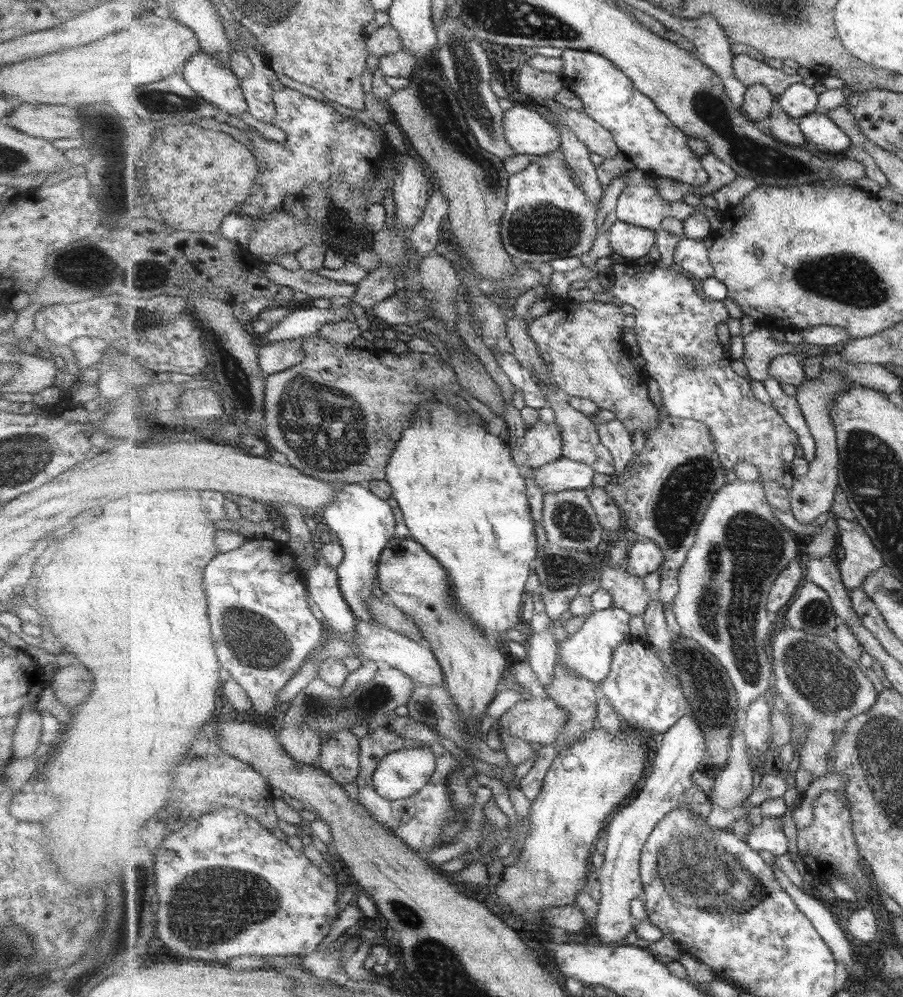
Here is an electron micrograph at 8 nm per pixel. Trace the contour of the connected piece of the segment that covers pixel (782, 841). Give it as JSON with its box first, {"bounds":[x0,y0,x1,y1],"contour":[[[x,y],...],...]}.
{"bounds":[746,817,789,856],"contour":[[[774,817],[765,818],[764,824],[755,827],[746,834],[746,841],[757,852],[768,850],[776,856],[787,854],[789,850],[789,838],[783,834],[783,825],[776,824]]]}

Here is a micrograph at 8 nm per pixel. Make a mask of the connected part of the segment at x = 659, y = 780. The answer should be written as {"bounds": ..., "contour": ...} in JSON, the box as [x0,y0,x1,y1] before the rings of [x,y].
{"bounds":[595,712,714,945],"contour":[[[691,712],[679,720],[667,735],[661,736],[657,741],[652,773],[645,778],[636,798],[617,812],[605,829],[607,848],[604,852],[604,865],[595,872],[595,884],[602,892],[595,917],[596,934],[605,944],[627,945],[627,934],[634,931],[631,902],[644,895],[641,852],[655,826],[682,806],[703,821],[713,812],[714,804],[710,795],[705,794],[701,786],[697,786],[691,778],[695,770],[705,770],[704,758],[707,758],[707,753],[704,733]]]}

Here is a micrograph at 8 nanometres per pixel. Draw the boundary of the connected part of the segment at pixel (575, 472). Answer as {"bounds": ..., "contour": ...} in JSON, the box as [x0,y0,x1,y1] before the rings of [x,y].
{"bounds":[533,457,595,492],"contour":[[[565,457],[533,471],[536,486],[543,492],[586,490],[593,485],[595,469]]]}

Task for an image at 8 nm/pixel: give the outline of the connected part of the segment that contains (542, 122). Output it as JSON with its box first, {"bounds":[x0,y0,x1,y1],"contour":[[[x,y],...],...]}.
{"bounds":[503,102,562,156],"contour":[[[525,102],[514,104],[505,111],[503,130],[517,154],[541,156],[562,148],[559,128],[553,122],[547,122],[534,108],[526,108]]]}

